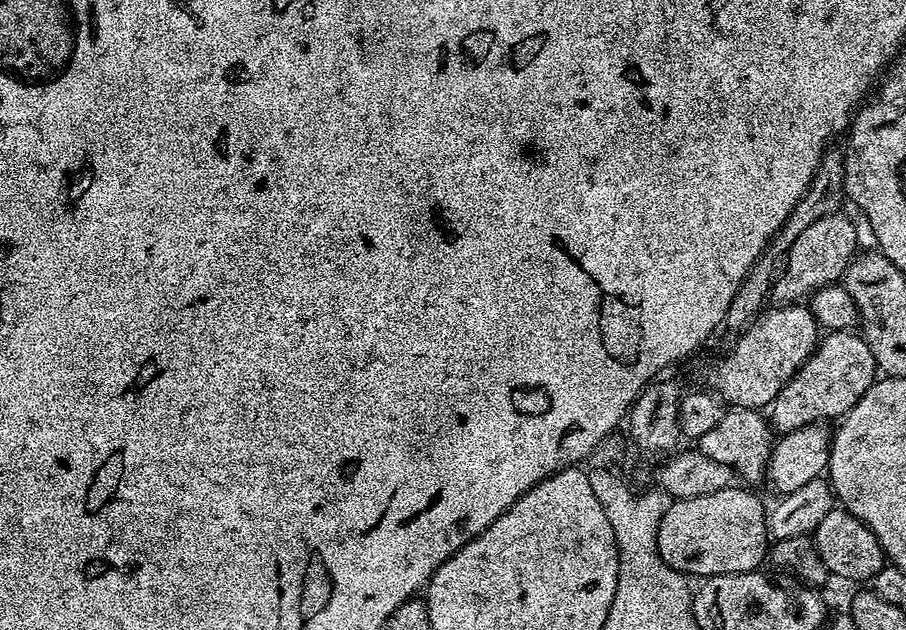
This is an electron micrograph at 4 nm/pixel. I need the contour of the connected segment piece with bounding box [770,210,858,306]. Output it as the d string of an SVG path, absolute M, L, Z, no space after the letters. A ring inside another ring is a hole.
M843 211L830 213L807 227L790 246L782 260L782 271L775 277L771 288L771 299L777 305L804 302L819 288L834 284L844 279L848 263L857 255L856 228ZM784 270L784 273L783 273Z

